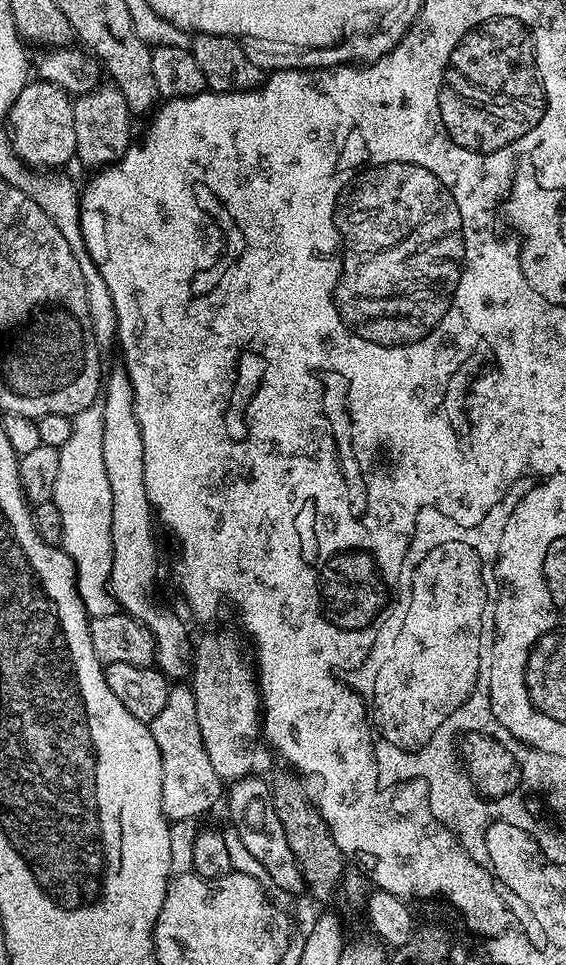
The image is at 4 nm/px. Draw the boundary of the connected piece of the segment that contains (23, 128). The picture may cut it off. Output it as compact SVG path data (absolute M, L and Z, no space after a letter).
M33 79L18 94L6 121L16 155L33 170L60 170L76 154L73 101L68 93L49 80Z

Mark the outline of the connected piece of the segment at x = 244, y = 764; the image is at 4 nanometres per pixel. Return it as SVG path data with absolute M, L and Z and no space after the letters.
M204 636L194 648L194 667L190 673L190 687L194 694L194 706L198 718L198 730L202 734L202 746L206 746L206 755L210 758L210 766L214 766L214 774L222 782L240 782L252 768L256 756L252 753L252 743L262 732L262 705L260 689L253 669L244 661L240 648L228 636Z

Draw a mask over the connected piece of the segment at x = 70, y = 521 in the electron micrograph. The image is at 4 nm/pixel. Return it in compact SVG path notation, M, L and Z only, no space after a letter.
M93 406L82 410L72 421L72 433L66 442L66 446L60 449L60 457L58 458L58 482L54 482L54 494L52 501L58 506L58 514L60 515L60 544L64 553L72 559L72 565L76 568L76 589L84 603L84 609L88 611L89 617L105 616L111 612L117 611L118 605L112 592L108 589L108 579L110 578L110 562L112 561L112 543L110 542L110 481L106 478L106 465L102 462L102 412L103 407Z

